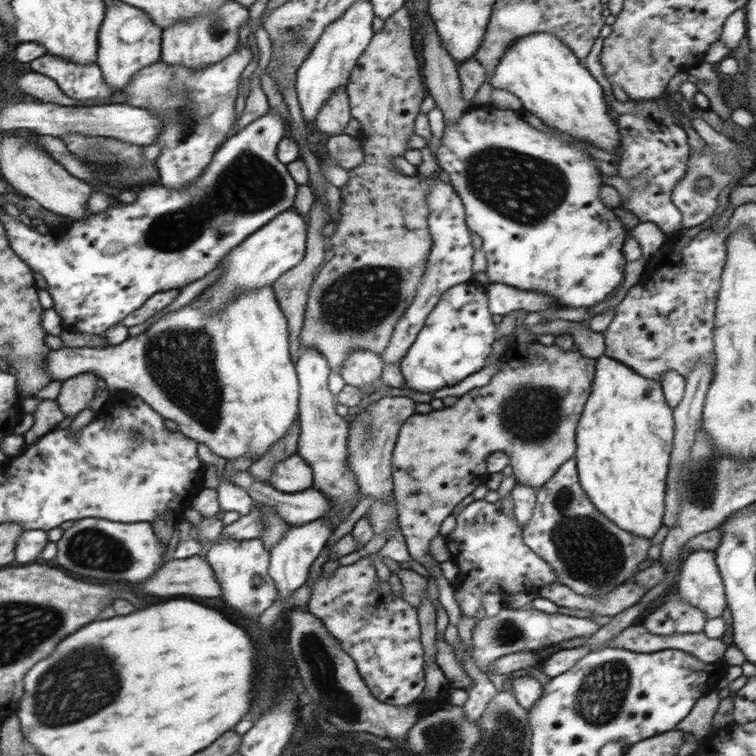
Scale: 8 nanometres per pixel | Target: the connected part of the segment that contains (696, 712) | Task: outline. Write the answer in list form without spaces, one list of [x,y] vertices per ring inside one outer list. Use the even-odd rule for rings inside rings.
[[[715,689],[708,695],[698,698],[694,709],[678,724],[677,729],[684,733],[691,732],[691,739],[697,742],[711,734],[715,729],[710,724],[718,711],[722,697],[723,692]]]

